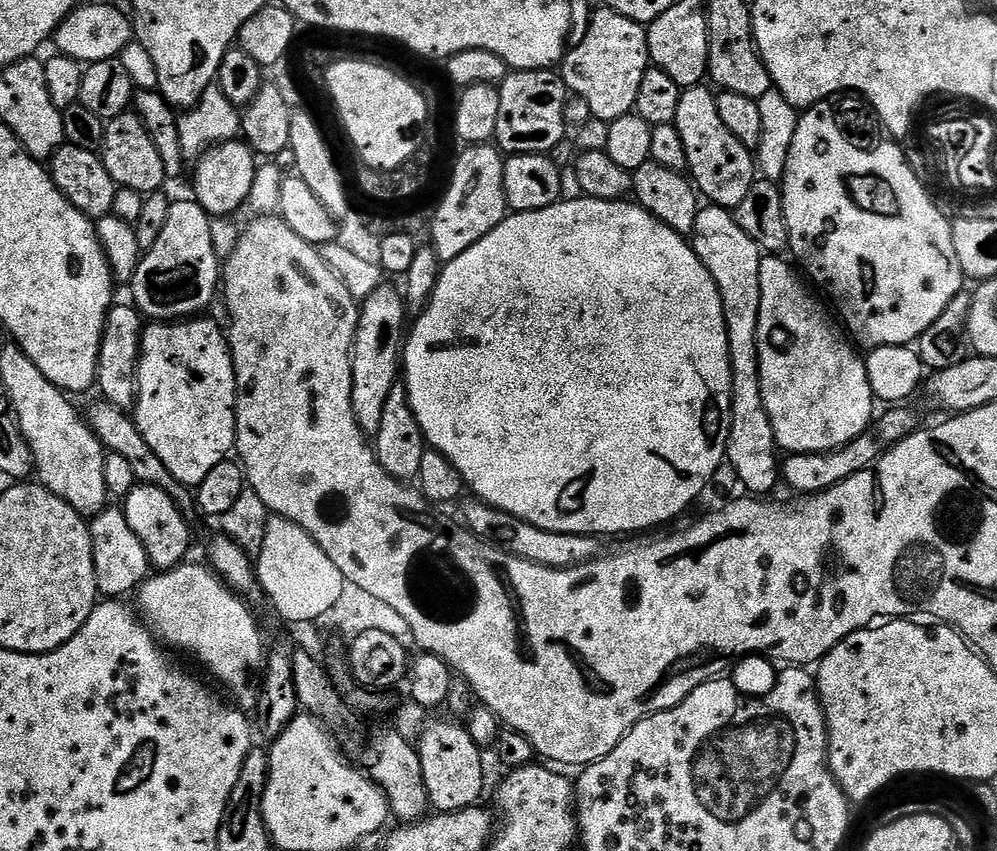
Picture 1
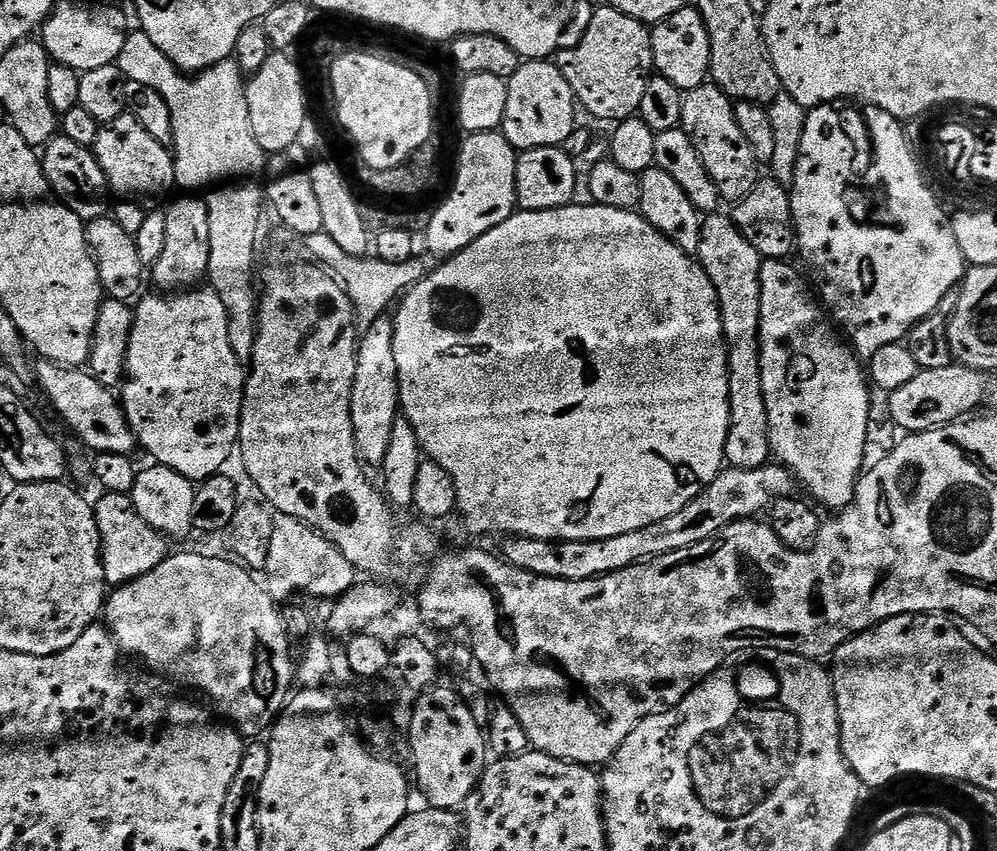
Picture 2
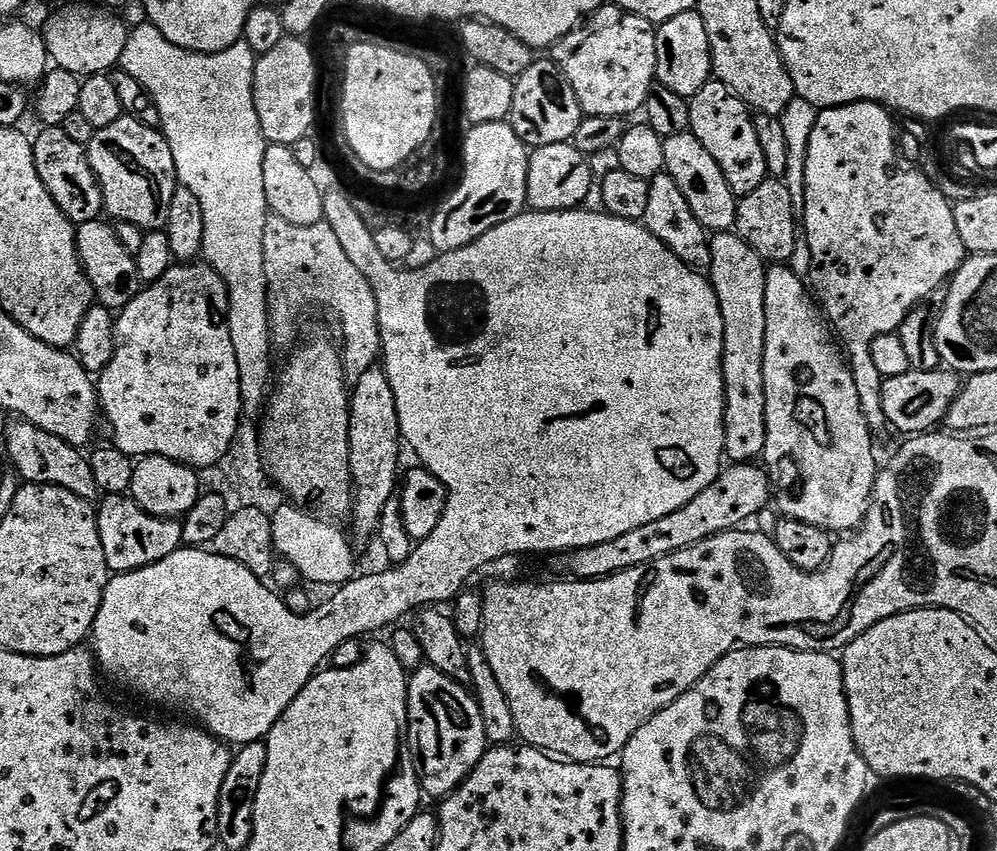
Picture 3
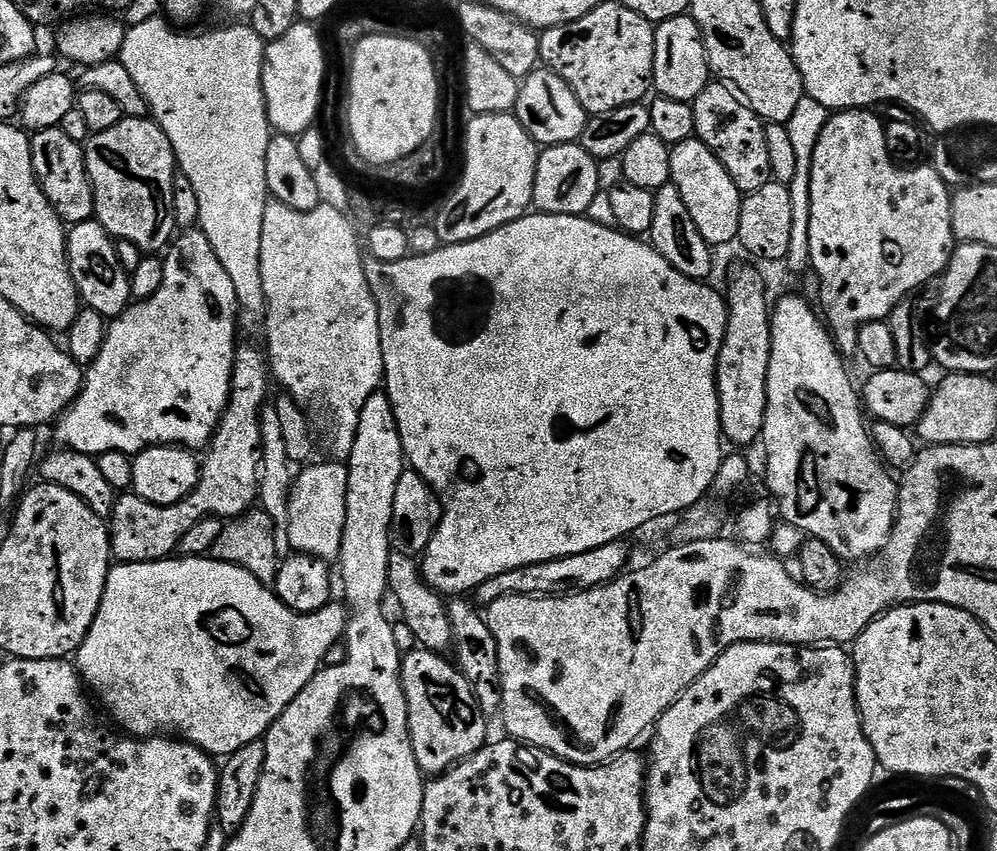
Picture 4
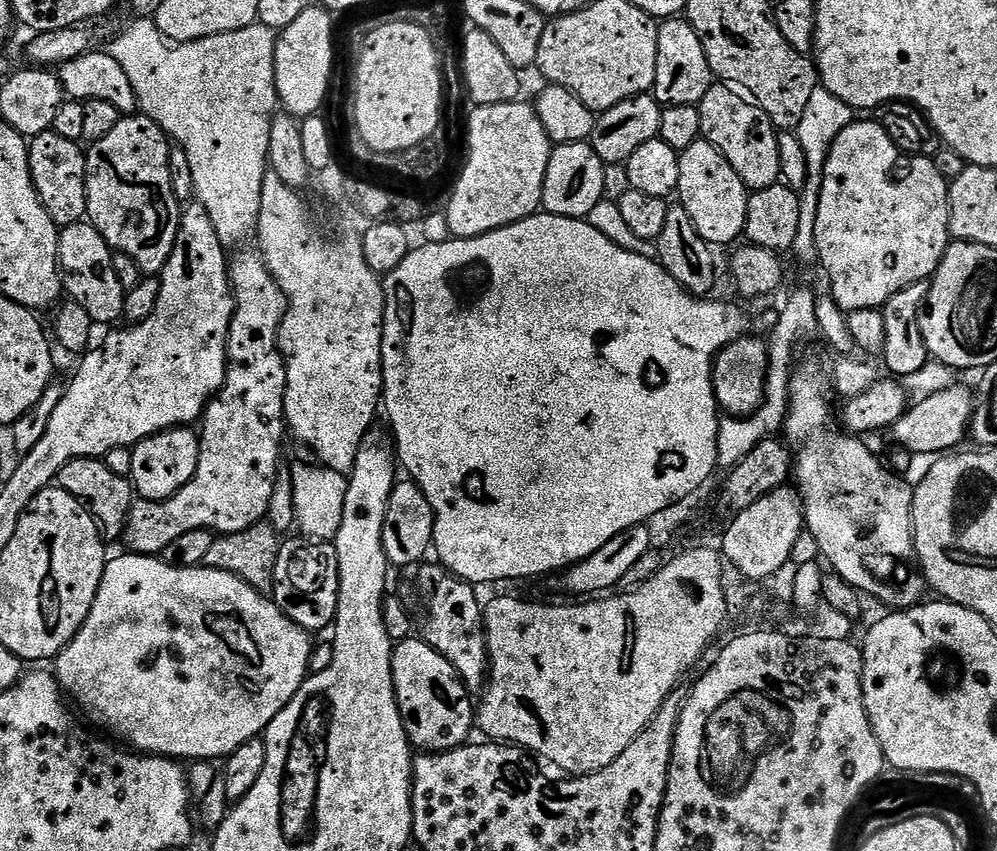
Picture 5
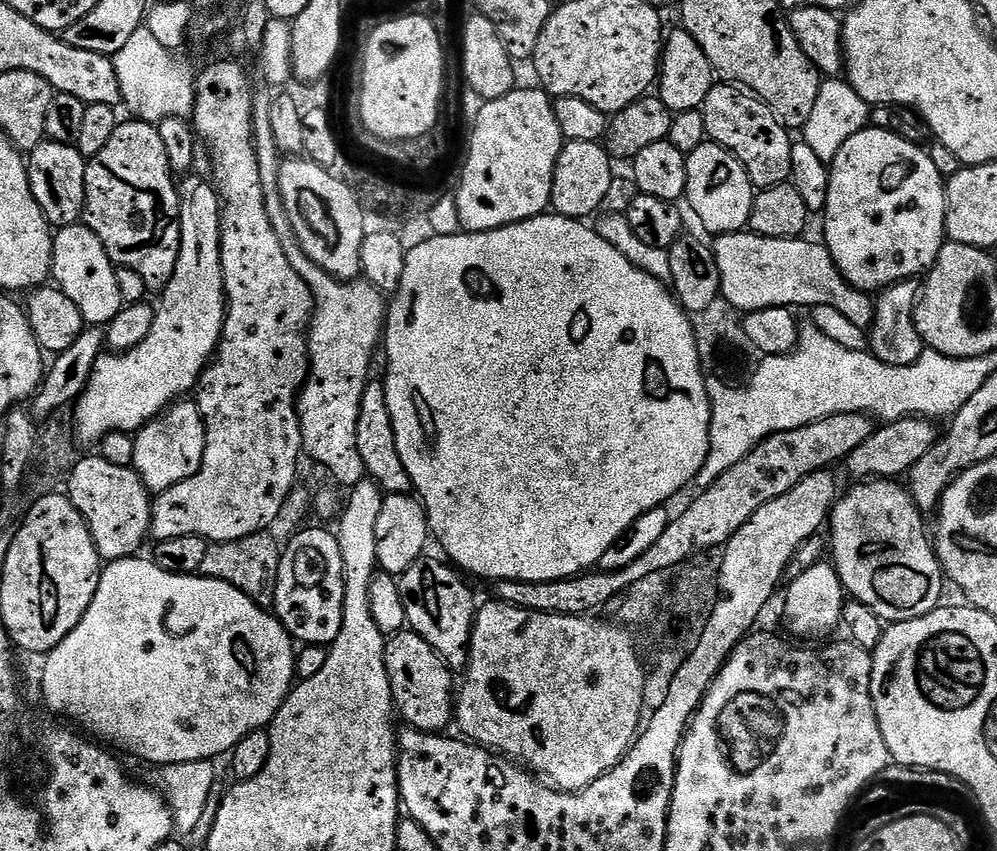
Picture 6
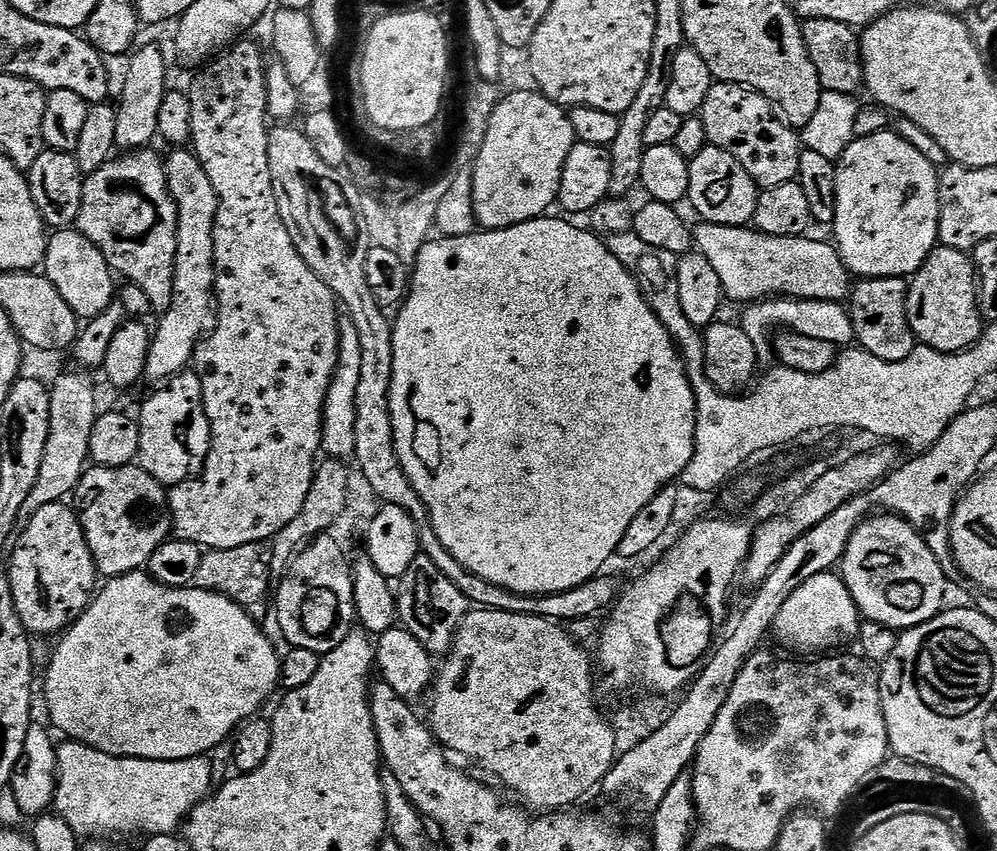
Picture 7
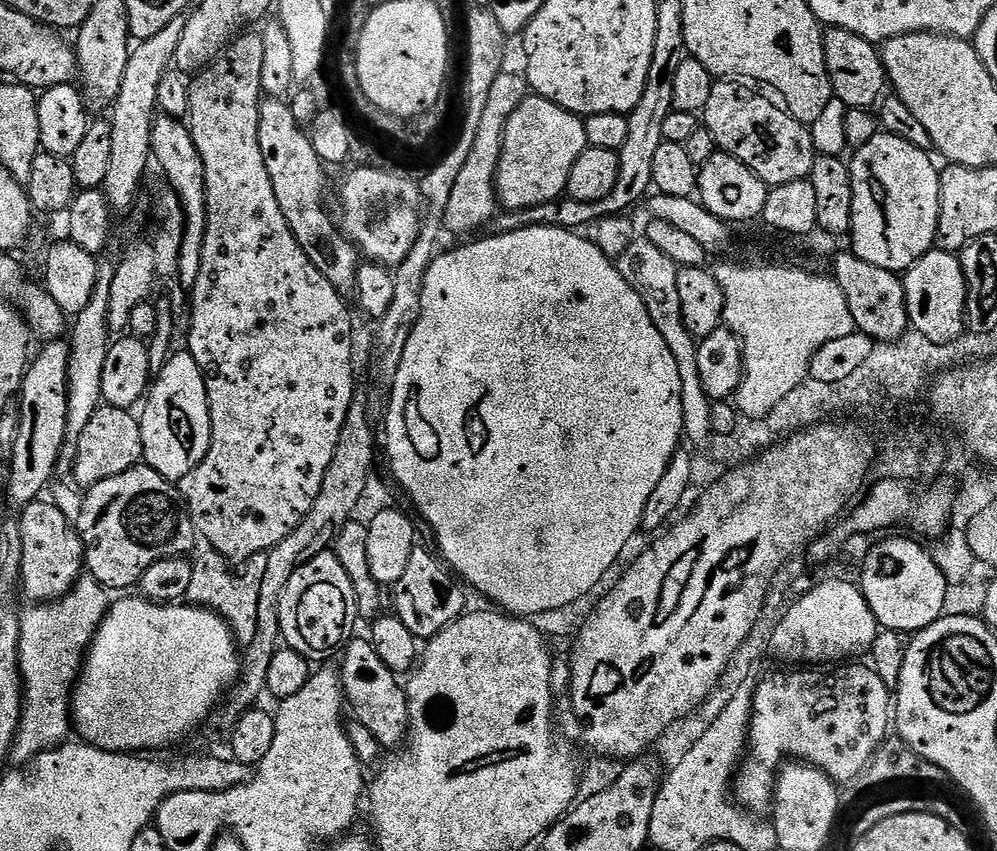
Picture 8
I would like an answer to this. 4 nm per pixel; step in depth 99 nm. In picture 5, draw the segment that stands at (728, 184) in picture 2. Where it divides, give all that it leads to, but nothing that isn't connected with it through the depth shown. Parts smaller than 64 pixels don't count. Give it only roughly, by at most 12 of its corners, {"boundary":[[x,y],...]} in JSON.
{"boundary":[[727,82],[698,107],[702,139],[752,192],[780,180],[780,132]]}

